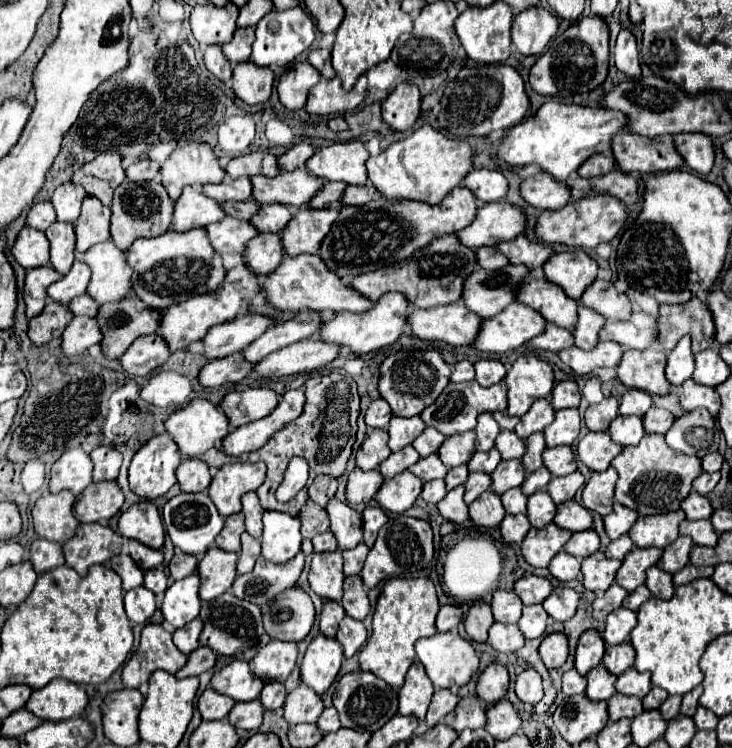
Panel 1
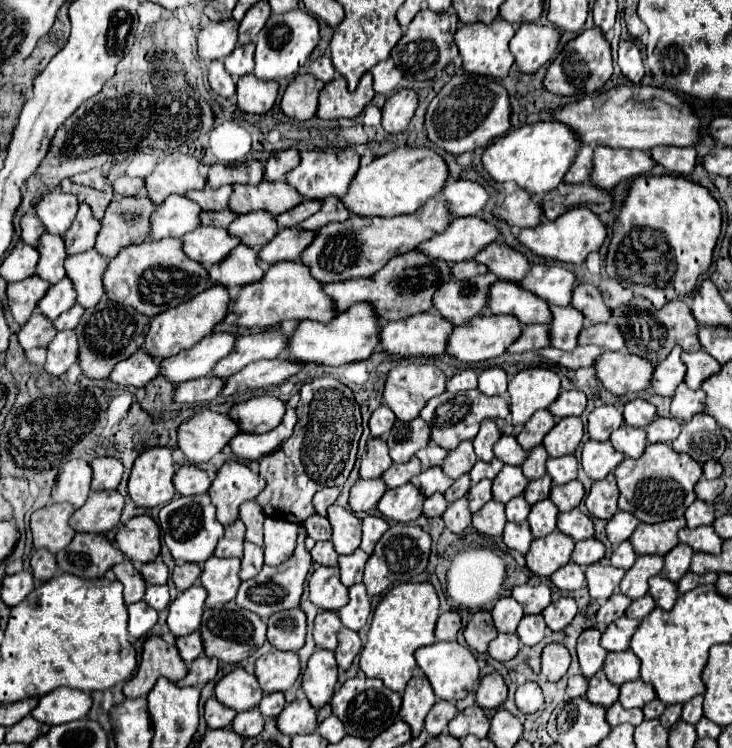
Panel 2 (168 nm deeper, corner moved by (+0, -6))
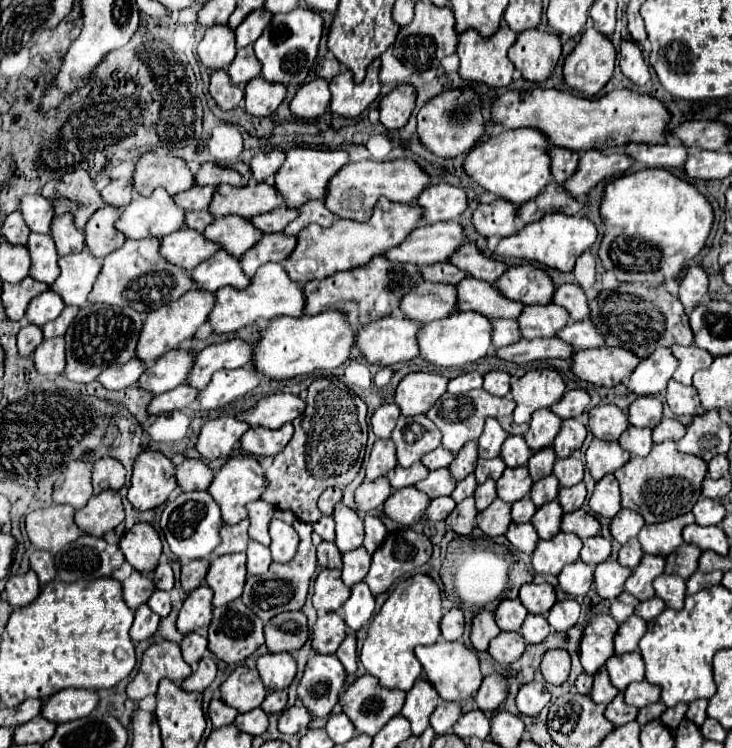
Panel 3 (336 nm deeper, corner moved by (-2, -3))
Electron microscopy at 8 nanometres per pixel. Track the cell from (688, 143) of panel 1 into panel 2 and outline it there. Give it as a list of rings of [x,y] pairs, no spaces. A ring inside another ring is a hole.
[[[660,146],[650,150],[652,158],[658,162],[658,166],[666,168],[670,174],[680,174],[688,176],[694,172],[696,166],[696,148],[678,148],[678,146]]]

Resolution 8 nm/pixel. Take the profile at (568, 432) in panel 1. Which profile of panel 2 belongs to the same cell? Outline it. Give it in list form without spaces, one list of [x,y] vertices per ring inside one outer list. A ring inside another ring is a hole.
[[[568,416],[556,422],[556,426],[544,436],[544,448],[550,456],[574,454],[584,436],[584,424],[576,416]]]

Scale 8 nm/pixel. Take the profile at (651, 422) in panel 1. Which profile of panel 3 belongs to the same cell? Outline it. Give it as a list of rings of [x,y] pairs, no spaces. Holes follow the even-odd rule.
[[[664,417],[656,429],[652,431],[652,437],[654,437],[654,443],[662,443],[666,439],[672,439],[672,441],[680,441],[686,433],[686,427],[678,421],[678,419],[668,419]]]

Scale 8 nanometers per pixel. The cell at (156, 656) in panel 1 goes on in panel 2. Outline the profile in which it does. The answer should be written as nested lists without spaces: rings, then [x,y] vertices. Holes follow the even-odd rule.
[[[148,636],[144,642],[142,662],[136,670],[136,674],[124,684],[124,696],[126,698],[142,698],[146,696],[154,682],[164,676],[170,682],[178,682],[188,674],[188,668],[184,660],[180,658],[178,650],[164,642],[160,636]]]

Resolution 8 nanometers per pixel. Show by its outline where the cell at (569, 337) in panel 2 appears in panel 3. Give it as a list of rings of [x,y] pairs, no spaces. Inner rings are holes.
[[[530,305],[522,309],[518,315],[520,333],[524,339],[536,337],[556,337],[556,331],[562,325],[568,325],[570,317],[566,317],[566,309],[560,305]]]

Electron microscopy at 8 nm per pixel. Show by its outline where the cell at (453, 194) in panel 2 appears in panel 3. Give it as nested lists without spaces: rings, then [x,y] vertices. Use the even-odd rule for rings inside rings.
[[[430,185],[418,197],[416,205],[422,209],[424,223],[436,221],[458,221],[462,211],[466,209],[466,193],[454,185]]]

